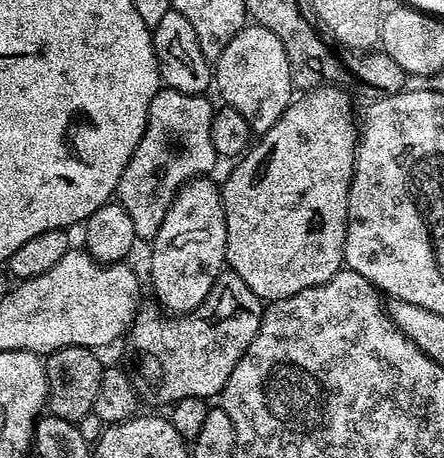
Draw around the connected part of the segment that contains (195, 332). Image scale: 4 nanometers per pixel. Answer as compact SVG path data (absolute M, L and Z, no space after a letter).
M224 271L219 274L209 295L205 295L205 299L196 309L182 315L167 315L169 317L164 321L159 317L149 318L143 325L147 334L139 345L138 380L141 382L142 400L156 401L159 405L170 407L186 397L218 398L229 375L233 375L233 367L237 367L237 363L253 343L264 308L264 302L260 301L259 296L245 283L245 279L241 279L236 273Z

